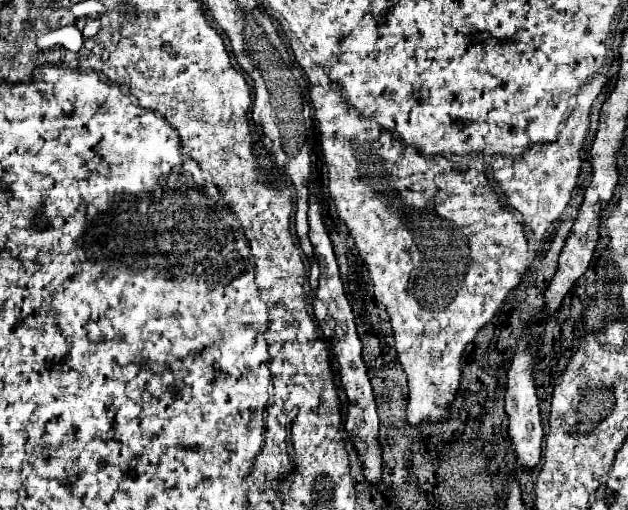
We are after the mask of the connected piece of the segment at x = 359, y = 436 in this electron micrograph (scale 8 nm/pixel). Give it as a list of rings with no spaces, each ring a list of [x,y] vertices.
[[[314,183],[308,185],[310,187],[310,211],[308,211],[308,219],[310,219],[310,241],[314,245],[316,251],[316,259],[320,265],[320,285],[316,289],[316,295],[312,299],[314,305],[314,315],[322,327],[322,333],[326,335],[326,339],[332,343],[336,359],[340,363],[340,377],[342,377],[342,385],[348,393],[350,405],[348,405],[348,419],[346,419],[346,431],[350,433],[350,439],[362,459],[364,465],[364,477],[370,485],[376,485],[382,481],[382,449],[378,443],[378,411],[376,411],[376,401],[374,401],[374,393],[370,387],[370,379],[366,373],[366,365],[362,361],[362,343],[358,339],[356,333],[356,323],[354,323],[354,315],[352,315],[352,307],[344,295],[344,287],[342,287],[342,279],[338,273],[338,263],[332,251],[332,243],[330,237],[326,235],[326,229],[322,225],[322,217],[320,217],[320,205],[314,197]]]

